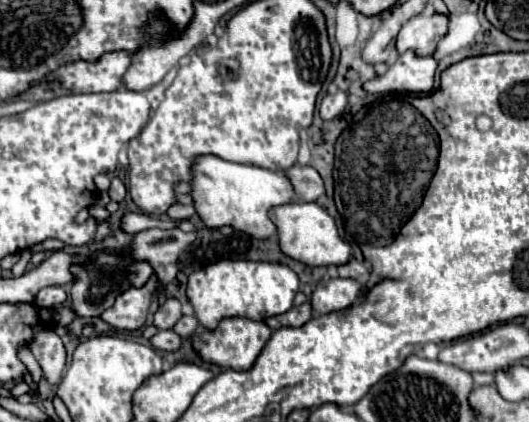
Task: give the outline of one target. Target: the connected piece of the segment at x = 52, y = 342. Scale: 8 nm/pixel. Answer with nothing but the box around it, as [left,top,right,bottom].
[30,330,66,384]

